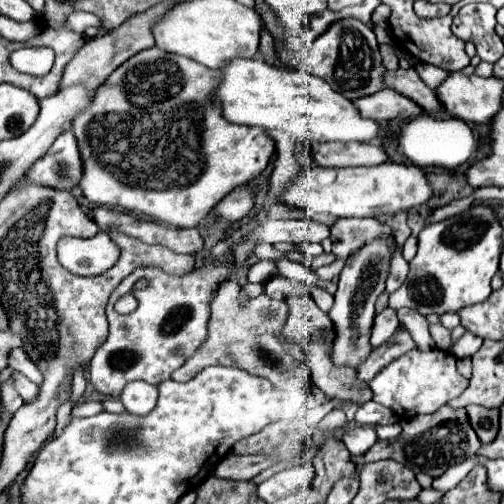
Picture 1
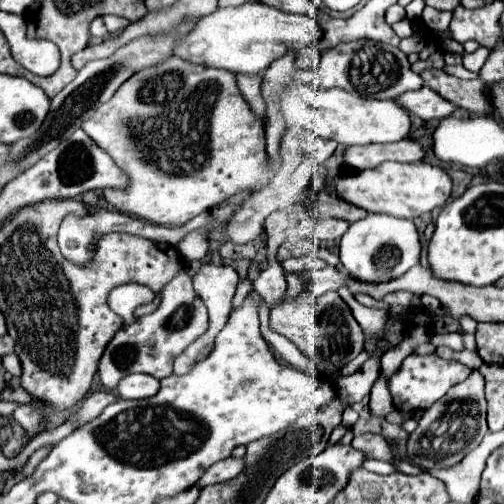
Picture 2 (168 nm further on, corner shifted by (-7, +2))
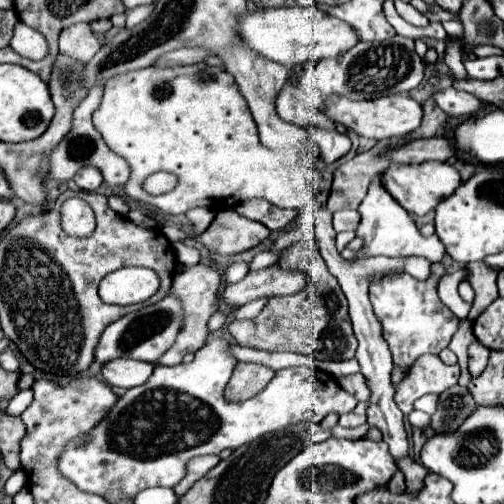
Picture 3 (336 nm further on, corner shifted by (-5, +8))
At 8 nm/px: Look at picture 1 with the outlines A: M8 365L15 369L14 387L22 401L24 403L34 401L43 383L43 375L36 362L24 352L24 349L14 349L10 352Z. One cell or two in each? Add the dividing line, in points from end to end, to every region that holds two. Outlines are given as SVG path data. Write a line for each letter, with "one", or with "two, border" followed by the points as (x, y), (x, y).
A: two, border (15, 371), (30, 379), (38, 387)

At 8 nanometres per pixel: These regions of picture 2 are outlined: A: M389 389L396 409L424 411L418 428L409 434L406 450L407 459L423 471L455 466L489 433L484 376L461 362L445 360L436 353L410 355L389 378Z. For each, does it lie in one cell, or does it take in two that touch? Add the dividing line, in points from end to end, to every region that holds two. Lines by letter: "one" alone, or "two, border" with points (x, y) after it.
A: two, border (471, 370), (462, 381), (456, 383), (425, 411)

